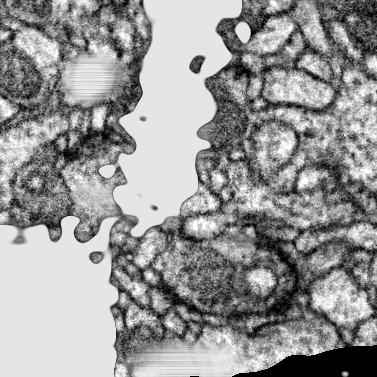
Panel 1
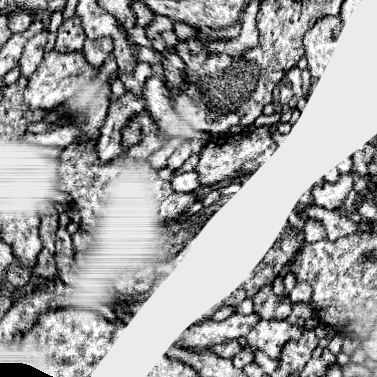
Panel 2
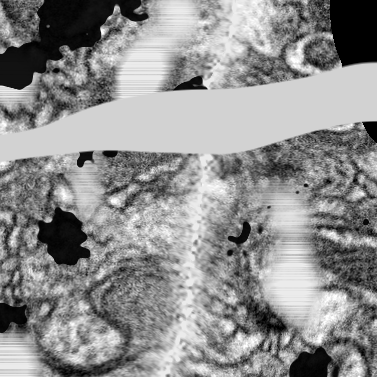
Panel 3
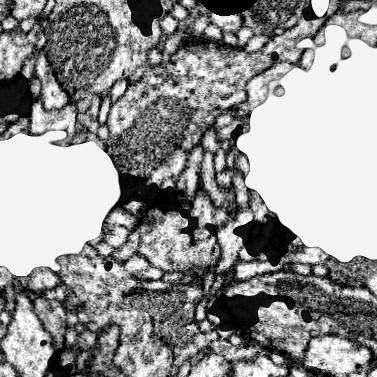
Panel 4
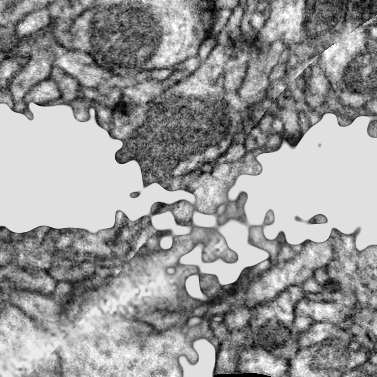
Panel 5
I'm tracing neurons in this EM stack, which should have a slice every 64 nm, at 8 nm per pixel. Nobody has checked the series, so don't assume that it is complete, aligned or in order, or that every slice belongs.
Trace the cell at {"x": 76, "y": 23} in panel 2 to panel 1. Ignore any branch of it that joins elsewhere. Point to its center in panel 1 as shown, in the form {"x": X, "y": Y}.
{"x": 317, "y": 65}

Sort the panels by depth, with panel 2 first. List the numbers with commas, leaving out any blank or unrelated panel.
2, 4, 3, 5, 1

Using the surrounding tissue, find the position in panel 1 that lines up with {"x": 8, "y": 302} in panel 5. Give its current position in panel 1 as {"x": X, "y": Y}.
{"x": 344, "y": 262}

